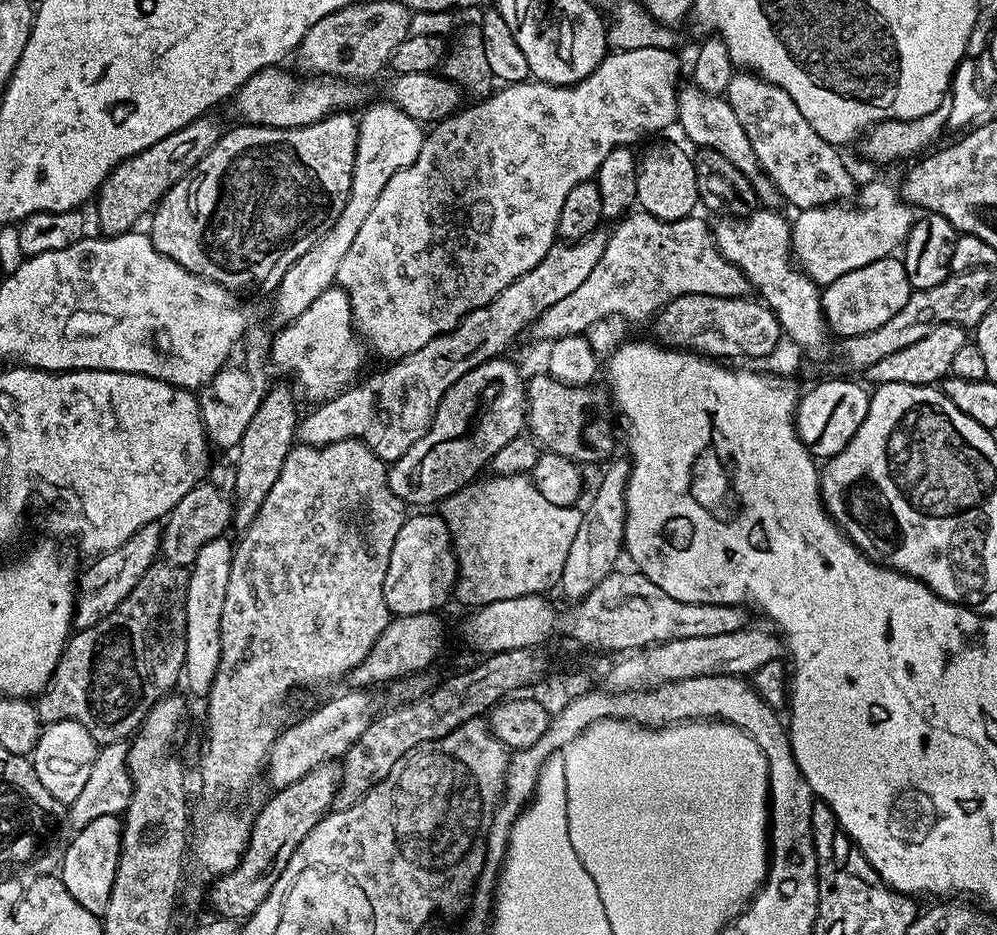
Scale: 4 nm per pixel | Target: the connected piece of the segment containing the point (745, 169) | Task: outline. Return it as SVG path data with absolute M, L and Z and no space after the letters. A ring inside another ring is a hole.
M694 84L688 87L681 87L677 91L677 123L683 132L694 142L693 145L717 150L718 154L725 155L741 172L746 174L748 180L755 188L757 199L765 207L775 207L776 203L781 203L782 197L776 191L776 186L760 170L760 163L754 148L750 143L750 138L746 135L741 122L736 117L733 108L722 96L712 96Z

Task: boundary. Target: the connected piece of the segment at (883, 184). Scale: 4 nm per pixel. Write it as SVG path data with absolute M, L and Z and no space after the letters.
M882 178L874 180L865 187L864 185L861 187L857 198L858 204L853 207L850 206L851 204L837 202L822 207L801 209L796 214L796 220L794 218L791 223L793 259L796 261L797 267L805 272L817 285L823 286L834 282L836 278L848 274L850 270L856 270L861 266L869 265L870 262L891 255L903 245L908 237L908 232L912 228L914 212L911 205L903 199L901 189L897 183L895 185L892 181Z

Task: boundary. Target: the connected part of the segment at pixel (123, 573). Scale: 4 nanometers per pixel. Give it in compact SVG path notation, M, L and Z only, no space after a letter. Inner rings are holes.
M159 523L142 526L142 530L138 530L130 538L126 538L126 542L122 542L122 546L95 557L89 563L92 565L85 572L83 569L79 573L76 611L72 614L72 623L77 629L100 624L102 618L106 618L114 611L124 601L126 594L130 594L130 590L134 590L134 586L138 586L138 582L142 582L142 574L146 574L146 570L150 570L150 566L157 563L158 557L161 555L161 531Z

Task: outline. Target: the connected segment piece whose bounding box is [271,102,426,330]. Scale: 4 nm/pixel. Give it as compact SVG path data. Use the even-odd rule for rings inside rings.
M370 104L358 116L358 146L354 154L354 174L350 178L350 194L346 198L346 206L342 206L342 214L338 214L334 226L330 226L330 230L326 230L326 234L322 234L322 238L318 238L318 242L314 242L314 246L310 246L310 250L306 250L306 254L302 254L302 258L290 266L290 270L286 270L282 282L271 297L273 329L279 330L292 324L298 314L302 314L302 310L306 310L306 306L318 298L318 294L336 284L342 257L350 251L362 222L366 222L382 190L386 190L386 182L390 182L398 170L406 170L406 166L418 158L418 150L422 150L426 132L420 129L423 128L421 121L402 111L397 104Z

